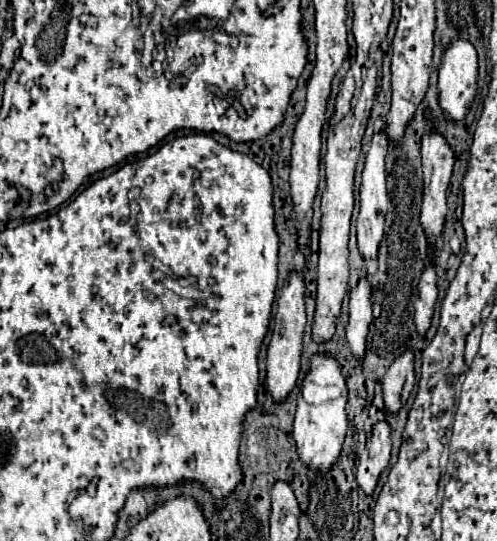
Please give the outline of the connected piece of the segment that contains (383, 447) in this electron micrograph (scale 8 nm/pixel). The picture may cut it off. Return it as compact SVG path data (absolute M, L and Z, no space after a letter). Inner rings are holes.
M377 423L373 427L373 433L367 441L367 449L363 451L359 467L357 467L357 483L365 495L373 495L377 481L381 477L381 471L389 463L389 455L391 455L389 425Z

